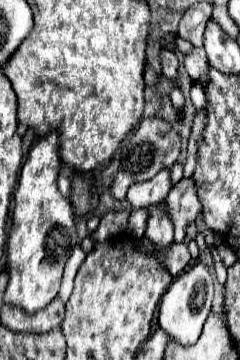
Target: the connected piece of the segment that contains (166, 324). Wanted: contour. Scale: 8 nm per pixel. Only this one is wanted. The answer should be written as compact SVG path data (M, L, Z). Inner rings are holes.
M197 262L195 266L191 266L187 272L183 272L181 276L177 276L171 286L167 288L167 292L161 298L161 306L159 306L159 326L163 330L167 330L167 334L177 340L179 344L195 344L201 336L201 328L205 324L205 318L211 310L211 300L213 300L213 276L209 272L209 268L203 262ZM195 288L203 288L205 290L205 302L201 308L193 306L193 294Z

